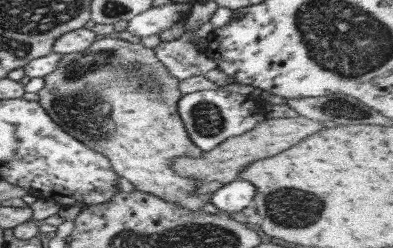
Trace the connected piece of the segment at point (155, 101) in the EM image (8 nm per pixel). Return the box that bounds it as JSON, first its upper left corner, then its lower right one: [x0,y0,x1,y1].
[36,36,210,212]

